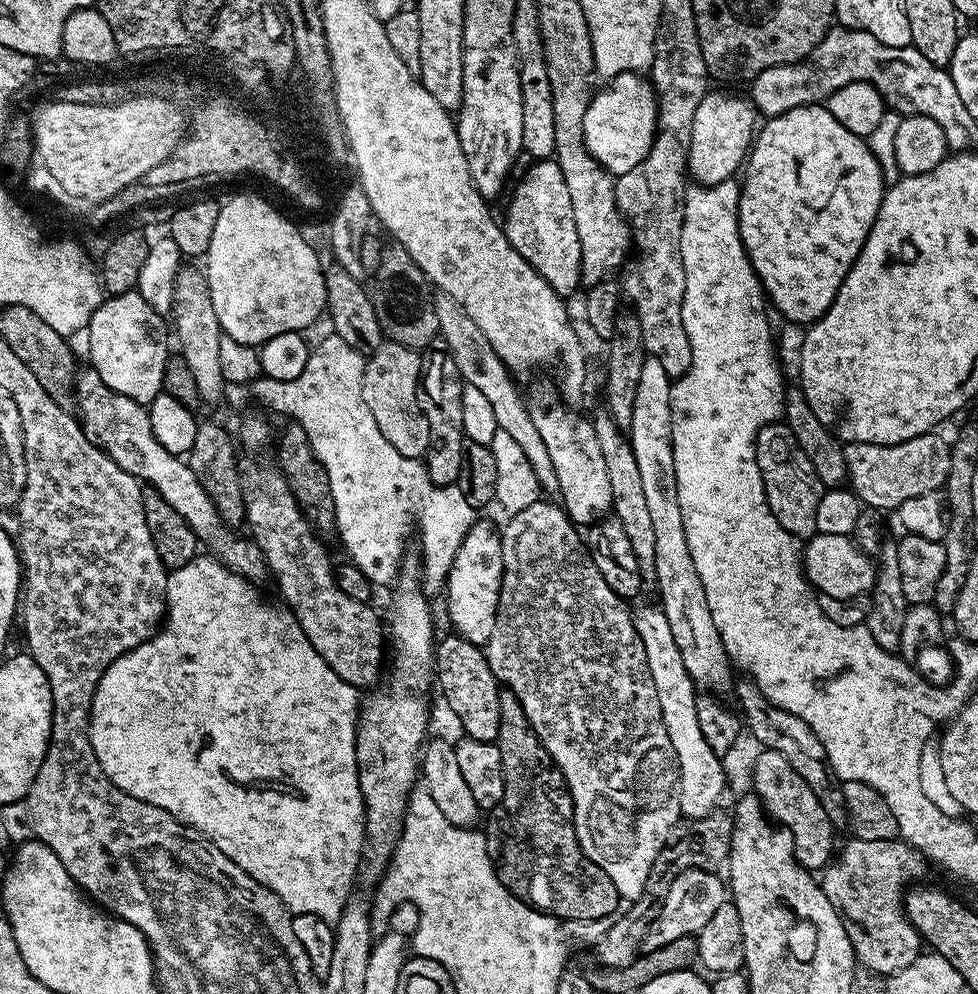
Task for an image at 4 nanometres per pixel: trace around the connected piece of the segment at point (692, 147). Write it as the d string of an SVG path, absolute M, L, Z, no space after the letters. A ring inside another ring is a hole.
M708 91L698 102L698 110L694 110L694 126L690 130L688 143L688 170L687 175L692 176L697 185L717 184L733 179L741 171L746 157L752 147L752 141L758 131L758 113L756 105L751 99L740 96L731 96L728 92Z

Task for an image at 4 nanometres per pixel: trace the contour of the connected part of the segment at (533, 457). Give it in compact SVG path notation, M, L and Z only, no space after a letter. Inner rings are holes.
M437 291L432 301L434 302L434 314L438 314L439 339L444 340L450 354L454 354L454 363L458 365L464 383L482 390L483 396L489 400L490 407L494 409L497 429L510 434L510 438L518 442L518 447L521 448L522 454L526 454L526 459L530 462L541 489L545 493L559 493L560 487L558 478L554 474L554 462L550 462L546 442L542 442L542 434L538 434L538 426L534 426L529 405L512 385L514 378L510 369L504 365L502 358L498 358L494 346L490 346L490 338L486 338L486 334L478 330L474 318L470 318L470 314L462 310L460 303L450 298L450 294Z

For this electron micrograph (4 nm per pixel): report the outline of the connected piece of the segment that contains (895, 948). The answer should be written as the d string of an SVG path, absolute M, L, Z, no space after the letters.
M852 838L849 841L844 849L841 847L835 853L834 862L829 863L828 867L823 869L824 893L826 898L830 898L832 905L840 911L845 924L848 925L848 937L856 951L859 967L869 968L870 971L877 972L881 978L895 976L896 973L906 970L906 966L916 964L919 961L920 948L922 949L919 932L904 915L904 893L906 886L925 879L924 855L917 848L913 848L912 845L904 843L899 838L878 842L866 842Z

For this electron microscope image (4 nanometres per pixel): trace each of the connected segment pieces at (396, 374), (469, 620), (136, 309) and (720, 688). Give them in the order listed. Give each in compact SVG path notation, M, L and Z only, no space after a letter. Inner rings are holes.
M384 342L367 357L360 377L360 399L366 402L368 414L374 418L376 423L376 431L382 434L386 442L390 442L394 450L398 450L400 456L414 458L417 461L423 457L426 446L430 442L430 426L426 426L426 418L418 406L416 397L416 392L420 389L421 359L421 353L415 348Z
M477 519L472 529L462 538L458 554L450 565L448 582L442 596L448 599L448 620L452 623L451 631L466 638L466 642L487 645L490 634L494 634L496 607L502 586L502 542L500 532L490 521Z
M139 291L108 296L98 310L94 310L86 329L87 336L91 367L95 368L106 387L145 406L151 404L155 396L161 395L170 355L170 332L165 317L153 310L152 304L146 302Z
M645 355L642 362L642 374L638 377L638 390L634 393L634 414L630 418L630 426L626 429L626 437L633 448L634 459L638 462L639 476L643 485L643 497L647 501L647 511L651 515L651 528L655 531L655 565L657 566L657 582L655 591L660 591L659 607L664 609L666 622L670 622L670 634L674 634L674 642L678 642L678 654L682 654L682 662L690 674L693 684L712 694L721 694L733 687L733 665L728 659L722 638L718 634L718 626L714 626L714 618L710 614L710 606L706 602L706 590L702 586L702 578L698 578L698 570L694 570L694 558L690 558L690 546L686 542L686 522L682 522L682 506L678 502L678 478L674 474L674 438L672 437L672 385L673 377L668 375L666 366L658 362L658 358Z

